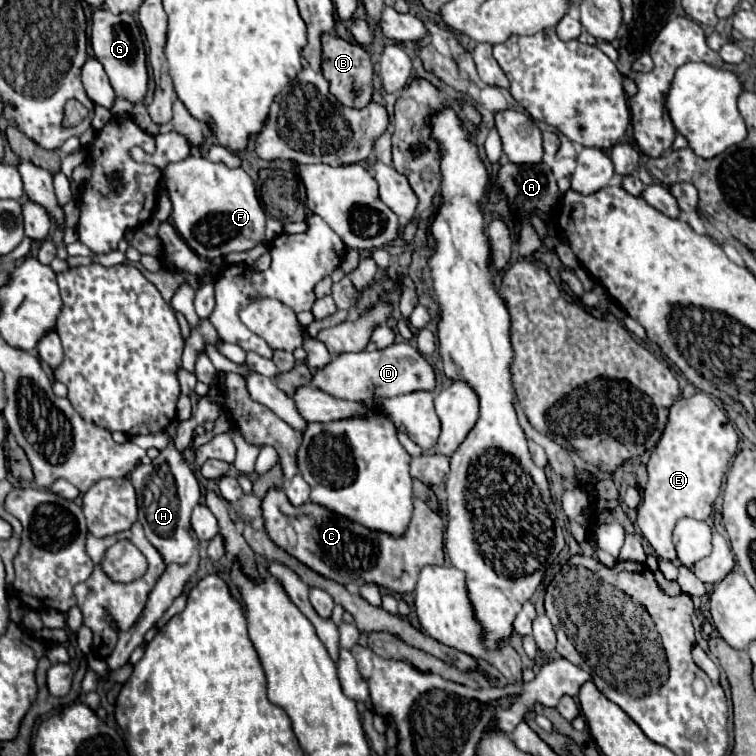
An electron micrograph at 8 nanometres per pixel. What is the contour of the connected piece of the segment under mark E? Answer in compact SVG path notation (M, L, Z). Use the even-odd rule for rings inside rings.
M697 392L693 398L679 398L669 412L665 432L651 452L647 462L647 488L637 506L637 526L647 542L663 560L675 560L671 534L679 518L691 516L707 520L713 512L713 502L721 492L721 484L729 460L739 450L739 434L727 414L711 400L709 394Z

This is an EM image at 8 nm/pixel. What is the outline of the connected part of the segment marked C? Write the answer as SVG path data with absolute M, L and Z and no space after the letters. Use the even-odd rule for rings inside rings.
M273 486L261 500L265 530L269 538L287 554L297 558L301 564L321 574L327 580L349 586L377 584L387 592L407 594L413 592L417 574L427 564L443 564L443 520L437 512L433 512L423 500L415 498L413 518L407 530L401 536L385 534L379 530L369 530L351 518L341 514L333 514L333 510L325 510L325 506L317 506L315 502L307 502L305 506L295 508L293 514L285 514L281 510L281 488Z

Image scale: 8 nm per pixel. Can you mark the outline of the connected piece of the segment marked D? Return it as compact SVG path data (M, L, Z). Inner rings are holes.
M407 342L391 344L375 352L349 352L333 358L325 368L317 370L309 382L311 388L323 390L339 400L373 400L373 398L393 398L417 390L435 388L435 372L427 360Z

